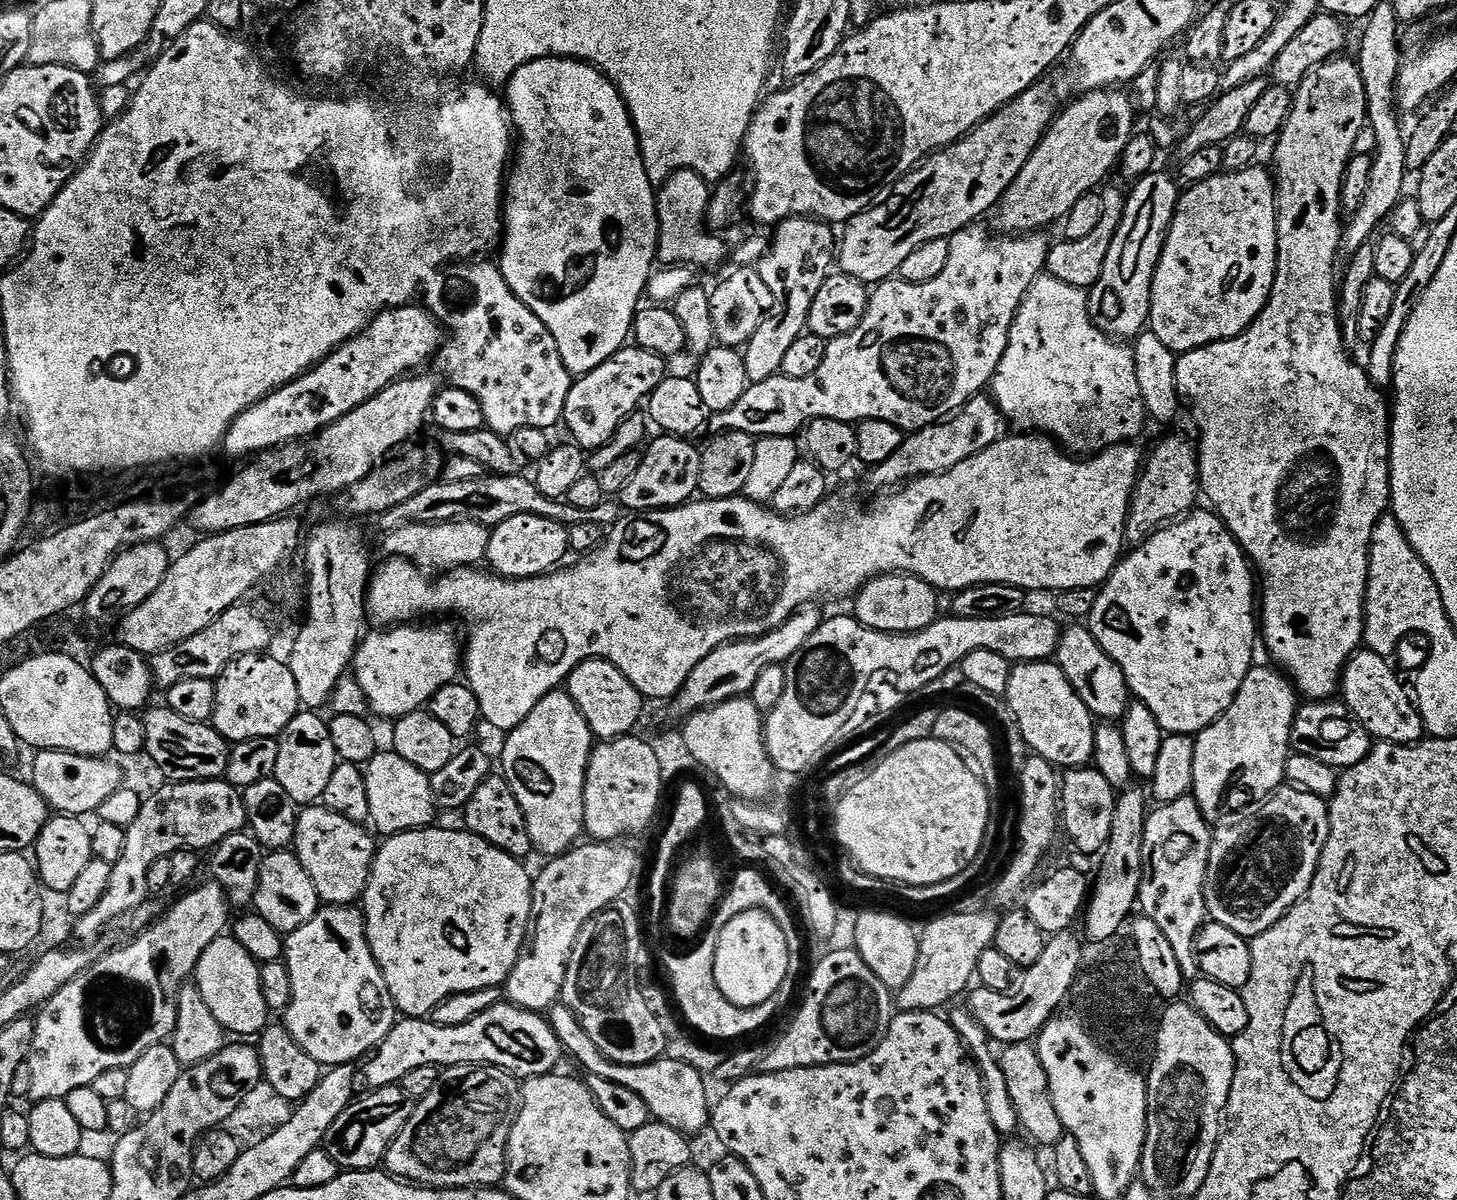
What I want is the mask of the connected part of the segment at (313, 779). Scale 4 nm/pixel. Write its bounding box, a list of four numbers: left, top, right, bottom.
[274,710,338,806]

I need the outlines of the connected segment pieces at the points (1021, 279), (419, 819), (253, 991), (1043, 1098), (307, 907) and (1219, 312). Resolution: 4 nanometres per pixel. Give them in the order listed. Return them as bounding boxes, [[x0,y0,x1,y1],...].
[[707,223,1050,438],[363,750,438,838],[194,934,270,1038],[998,1043,1066,1149],[254,850,322,934],[1148,166,1276,354]]

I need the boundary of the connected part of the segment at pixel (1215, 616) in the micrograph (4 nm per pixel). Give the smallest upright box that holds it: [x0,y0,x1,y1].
[1086,510,1258,737]

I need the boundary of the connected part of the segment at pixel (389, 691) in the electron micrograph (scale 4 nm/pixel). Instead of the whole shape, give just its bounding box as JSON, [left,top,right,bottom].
[351,622,462,722]

